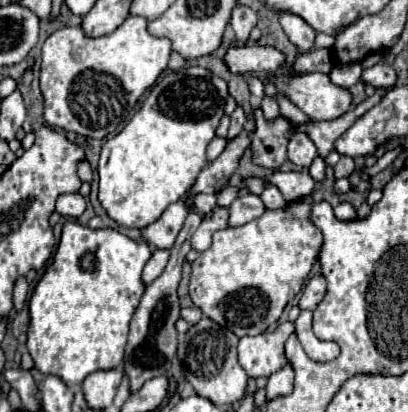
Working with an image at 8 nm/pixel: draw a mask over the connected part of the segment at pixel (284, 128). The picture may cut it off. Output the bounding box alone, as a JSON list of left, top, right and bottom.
[251,109,293,171]

